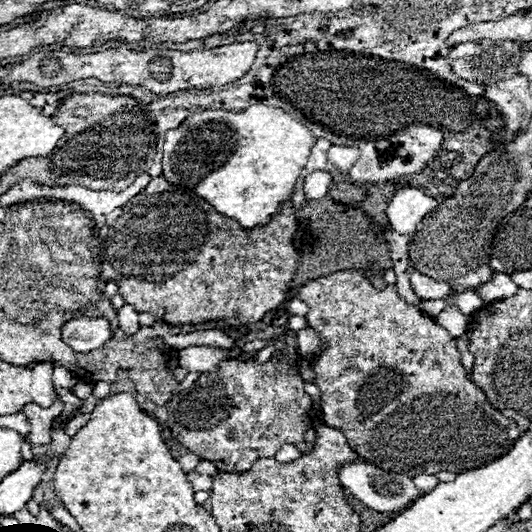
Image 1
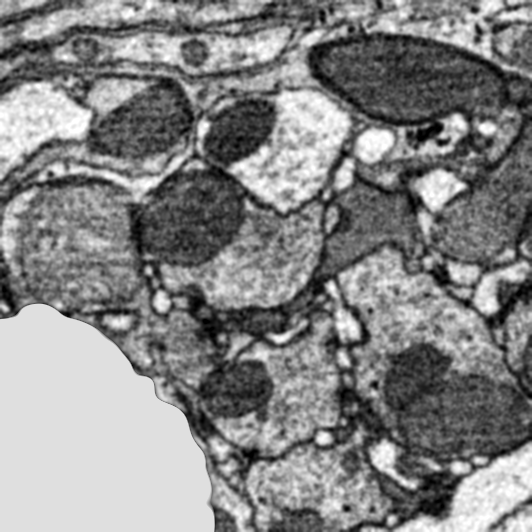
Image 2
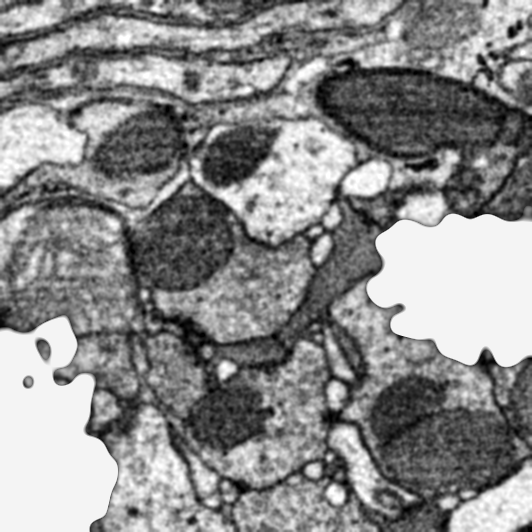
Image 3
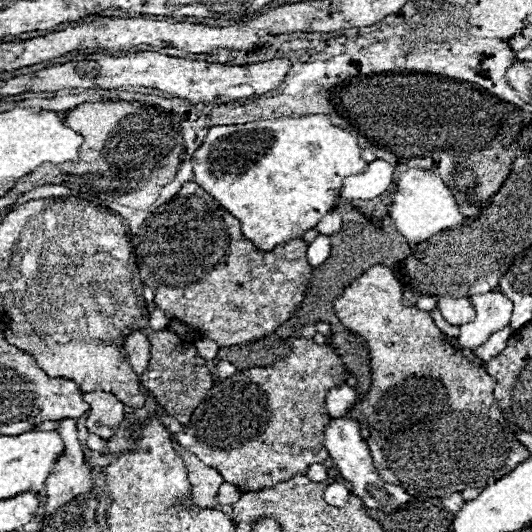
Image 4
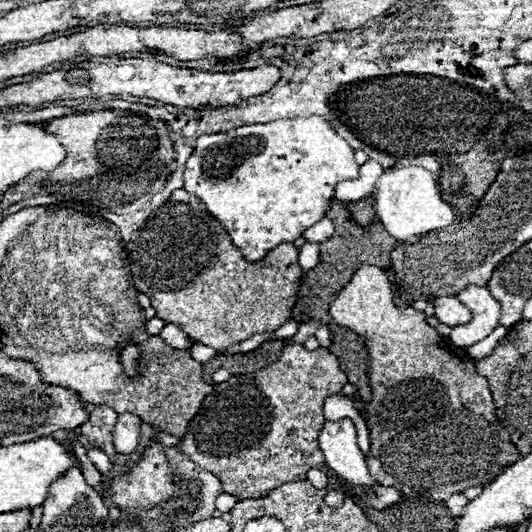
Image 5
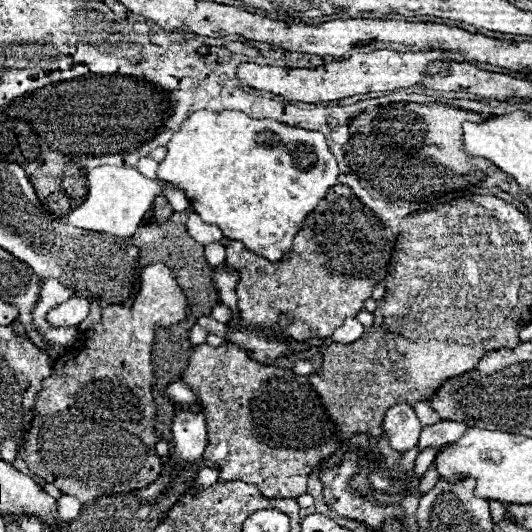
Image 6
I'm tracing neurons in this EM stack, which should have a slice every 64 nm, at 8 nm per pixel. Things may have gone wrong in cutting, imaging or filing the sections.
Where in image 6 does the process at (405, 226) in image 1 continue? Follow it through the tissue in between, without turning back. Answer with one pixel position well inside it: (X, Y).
(118, 196)

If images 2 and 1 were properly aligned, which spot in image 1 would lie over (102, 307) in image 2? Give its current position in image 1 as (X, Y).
(70, 325)

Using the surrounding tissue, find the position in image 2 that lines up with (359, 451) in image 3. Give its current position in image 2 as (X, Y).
(373, 419)

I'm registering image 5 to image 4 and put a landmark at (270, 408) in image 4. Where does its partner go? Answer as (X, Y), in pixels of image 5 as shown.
(266, 413)

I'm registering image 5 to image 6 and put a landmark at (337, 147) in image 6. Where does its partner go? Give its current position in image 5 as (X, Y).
(183, 154)

